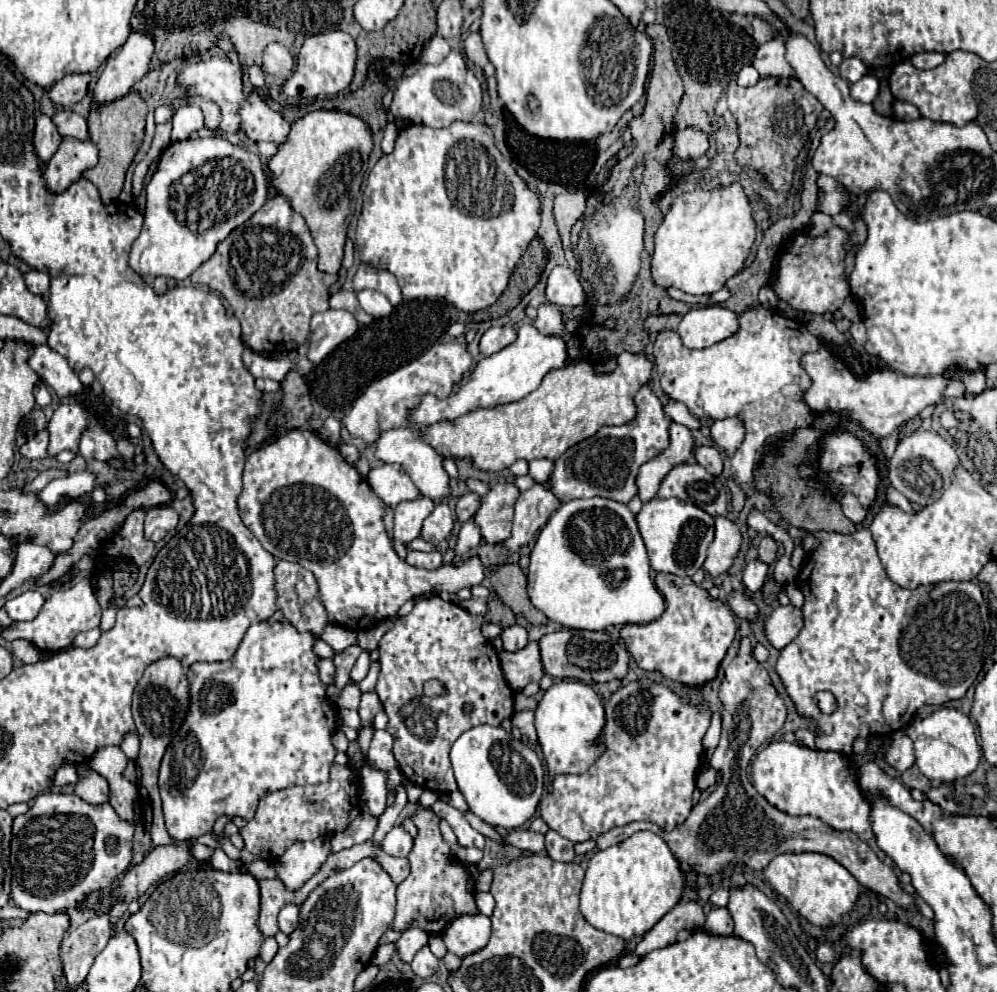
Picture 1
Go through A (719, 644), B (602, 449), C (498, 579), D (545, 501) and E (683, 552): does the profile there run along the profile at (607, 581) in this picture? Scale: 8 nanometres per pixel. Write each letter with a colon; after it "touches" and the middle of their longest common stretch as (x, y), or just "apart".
A: touches (663, 609)
B: touches (594, 496)
C: touches (531, 601)
D: touches (547, 519)
E: touches (644, 544)

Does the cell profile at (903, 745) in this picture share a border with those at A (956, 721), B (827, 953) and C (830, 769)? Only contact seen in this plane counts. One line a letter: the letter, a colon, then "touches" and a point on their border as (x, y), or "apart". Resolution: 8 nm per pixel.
A: touches (912, 745)
B: apart
C: apart

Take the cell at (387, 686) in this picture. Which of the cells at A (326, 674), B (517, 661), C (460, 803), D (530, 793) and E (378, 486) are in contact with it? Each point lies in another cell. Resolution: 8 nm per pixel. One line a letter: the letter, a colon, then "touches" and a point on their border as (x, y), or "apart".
A: apart
B: touches (503, 673)
C: touches (450, 792)
D: touches (453, 743)
E: apart

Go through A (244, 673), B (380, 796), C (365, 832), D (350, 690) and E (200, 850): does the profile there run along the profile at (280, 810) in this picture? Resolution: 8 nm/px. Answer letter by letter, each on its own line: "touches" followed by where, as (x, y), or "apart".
A: touches (287, 788)
B: touches (358, 792)
C: touches (347, 825)
D: apart
E: apart

